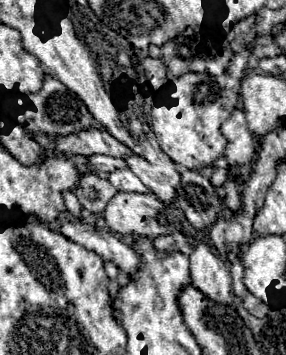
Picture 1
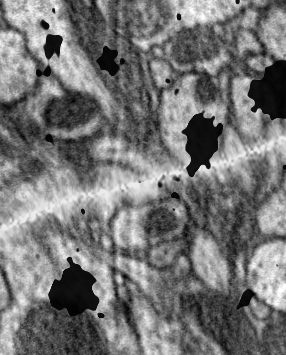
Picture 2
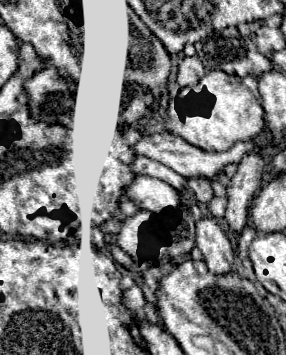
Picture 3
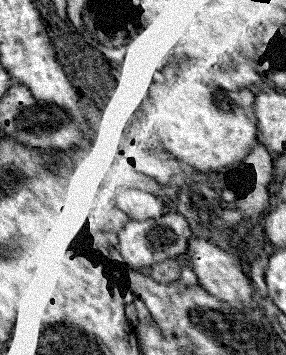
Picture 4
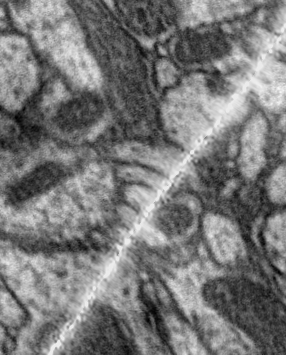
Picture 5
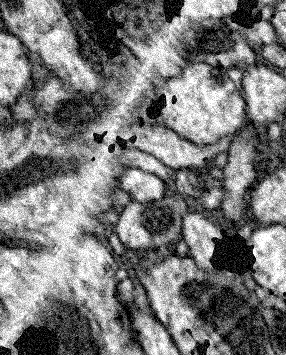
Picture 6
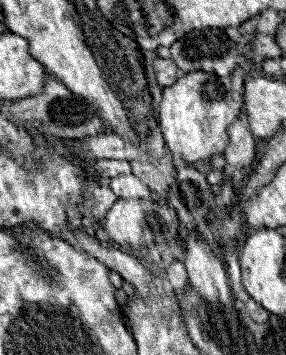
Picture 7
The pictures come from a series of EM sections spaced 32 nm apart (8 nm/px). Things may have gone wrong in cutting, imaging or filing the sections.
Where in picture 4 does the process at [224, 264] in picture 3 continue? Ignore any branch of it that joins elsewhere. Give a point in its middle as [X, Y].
[223, 280]

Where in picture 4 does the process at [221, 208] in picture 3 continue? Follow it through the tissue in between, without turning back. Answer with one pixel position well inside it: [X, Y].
[230, 217]

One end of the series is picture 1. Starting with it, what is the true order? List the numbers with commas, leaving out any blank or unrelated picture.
1, 7, 2, 4, 5, 6, 3

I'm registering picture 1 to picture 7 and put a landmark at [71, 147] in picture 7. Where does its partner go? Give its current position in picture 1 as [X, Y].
[70, 143]

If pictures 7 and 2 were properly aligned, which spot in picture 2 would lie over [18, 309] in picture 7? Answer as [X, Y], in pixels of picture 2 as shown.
[29, 312]

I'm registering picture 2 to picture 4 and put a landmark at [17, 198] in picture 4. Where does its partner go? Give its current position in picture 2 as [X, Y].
[37, 182]

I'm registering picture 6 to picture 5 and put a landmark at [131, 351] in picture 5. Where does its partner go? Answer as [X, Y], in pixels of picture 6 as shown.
[102, 350]

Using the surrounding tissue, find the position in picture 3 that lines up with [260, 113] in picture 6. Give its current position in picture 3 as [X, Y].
[278, 121]

